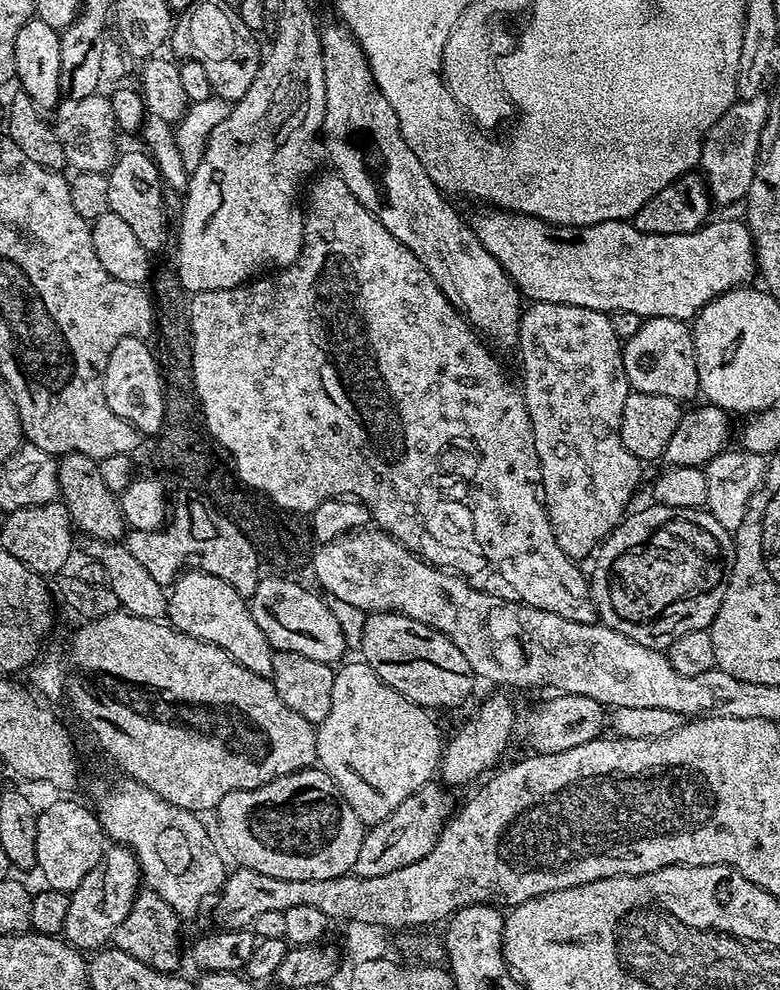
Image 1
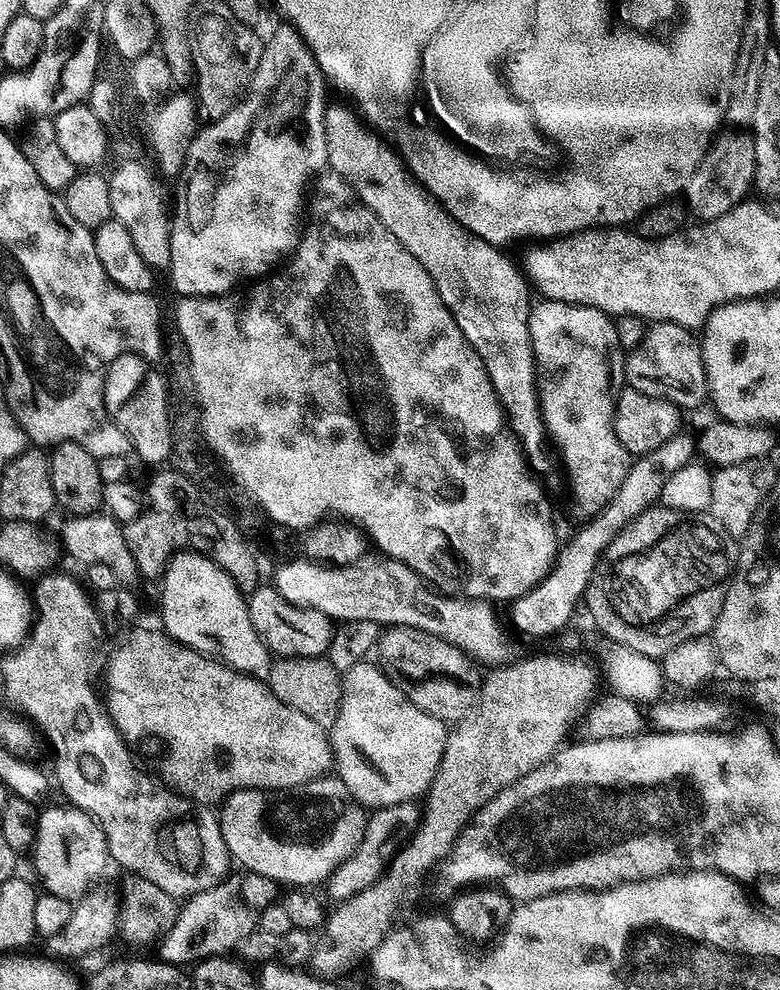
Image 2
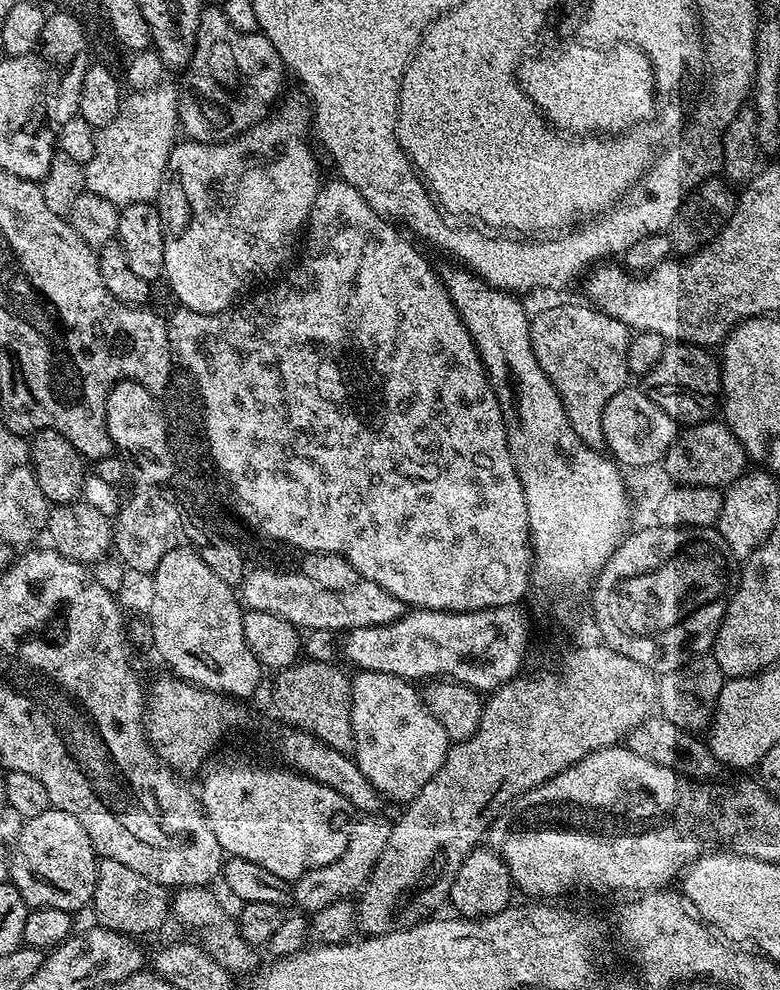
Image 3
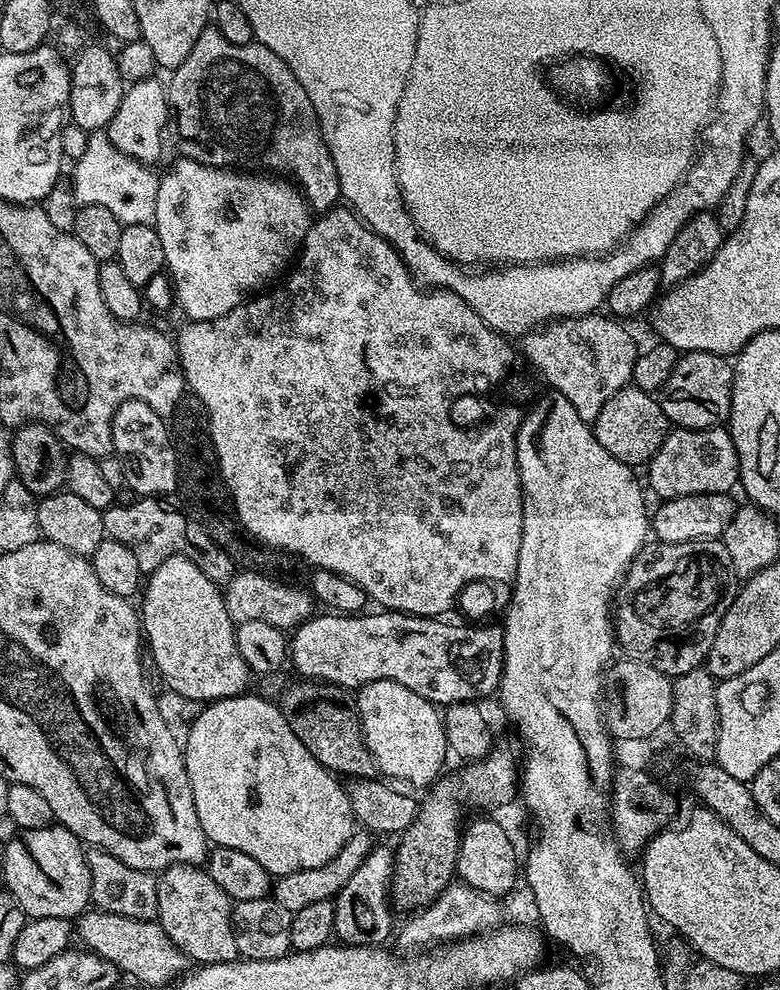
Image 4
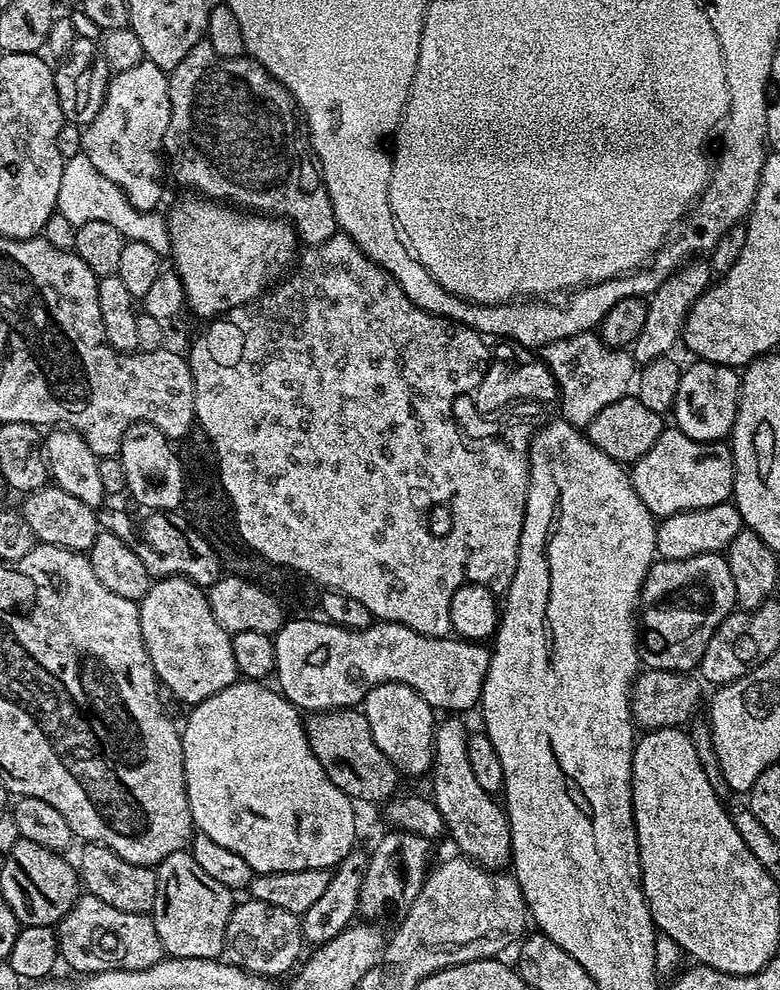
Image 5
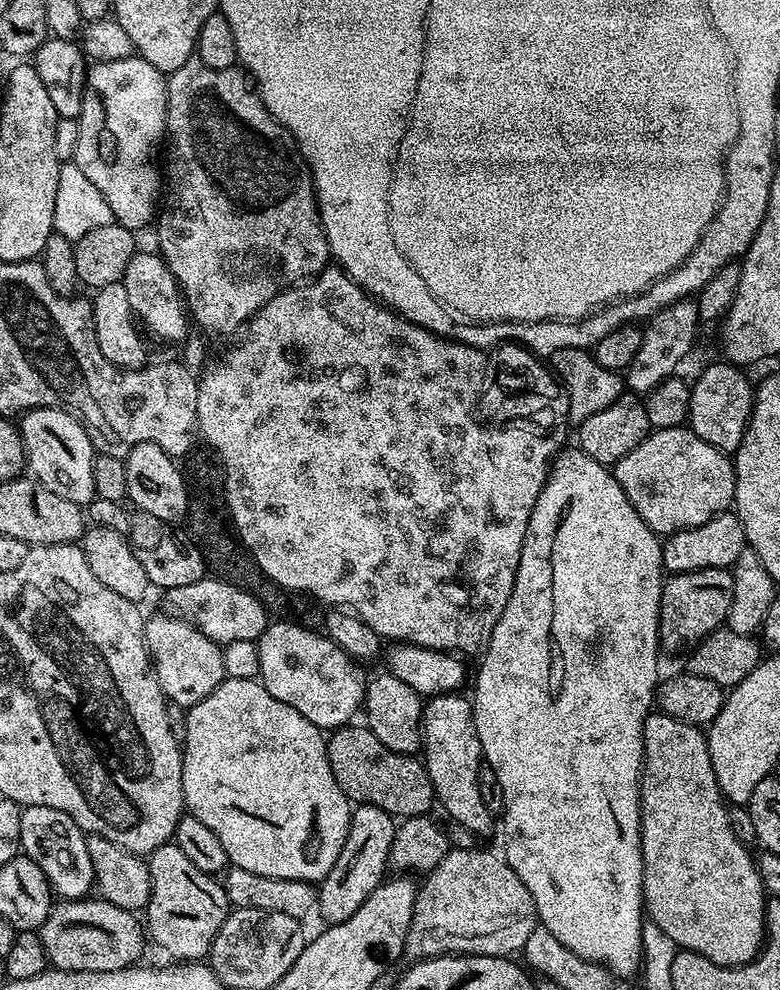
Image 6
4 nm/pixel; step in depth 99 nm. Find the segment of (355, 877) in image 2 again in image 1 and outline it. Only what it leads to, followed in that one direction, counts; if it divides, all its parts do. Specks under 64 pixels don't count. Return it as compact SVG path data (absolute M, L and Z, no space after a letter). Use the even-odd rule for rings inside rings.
M429 782L394 810L382 822L371 825L365 831L362 850L358 850L358 858L354 869L355 875L362 878L378 878L378 874L390 874L390 870L402 870L402 866L410 866L410 862L418 862L418 858L426 858L430 850L438 842L444 825L454 815L452 796L449 789L440 782Z

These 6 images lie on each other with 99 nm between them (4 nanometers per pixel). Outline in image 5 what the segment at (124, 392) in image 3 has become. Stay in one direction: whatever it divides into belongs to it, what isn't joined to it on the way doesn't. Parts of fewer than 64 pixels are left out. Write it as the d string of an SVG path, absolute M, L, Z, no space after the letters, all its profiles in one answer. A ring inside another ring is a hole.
M150 422L131 424L120 443L120 454L118 458L122 462L122 470L126 470L127 495L132 495L144 507L141 509L176 510L183 505L184 468L180 465L180 457L177 449L174 447L173 441L164 436L162 430L158 430L158 426L154 426Z

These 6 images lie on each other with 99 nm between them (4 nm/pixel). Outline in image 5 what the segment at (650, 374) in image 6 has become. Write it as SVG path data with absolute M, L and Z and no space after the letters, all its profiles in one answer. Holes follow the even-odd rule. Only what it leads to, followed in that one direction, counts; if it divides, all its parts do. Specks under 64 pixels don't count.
M692 258L680 265L675 274L658 290L654 290L647 297L648 309L646 310L646 323L642 326L642 334L638 334L635 344L630 351L636 359L637 365L649 364L651 360L657 360L660 356L667 356L673 350L675 344L681 343L684 335L684 323L698 298L713 283L714 273L711 263L704 258Z

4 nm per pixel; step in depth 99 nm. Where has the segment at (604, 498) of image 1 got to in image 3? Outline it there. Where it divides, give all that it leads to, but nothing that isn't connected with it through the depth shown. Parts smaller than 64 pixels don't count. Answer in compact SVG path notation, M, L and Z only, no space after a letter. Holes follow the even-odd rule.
M581 302L542 309L531 317L530 331L534 358L538 358L538 366L542 366L546 378L550 378L554 390L558 390L574 434L578 434L586 446L603 449L602 410L606 410L606 402L621 392L630 380L626 366L630 330L618 322L618 318L610 318L610 314Z

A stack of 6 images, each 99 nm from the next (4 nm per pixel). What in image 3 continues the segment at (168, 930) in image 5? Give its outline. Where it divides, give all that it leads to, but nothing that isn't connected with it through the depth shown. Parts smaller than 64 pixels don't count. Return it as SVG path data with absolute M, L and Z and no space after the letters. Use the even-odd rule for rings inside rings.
M211 887L202 888L177 888L170 900L170 912L184 928L189 928L193 932L195 939L200 947L206 949L210 958L218 962L228 972L239 974L239 972L248 972L252 974L257 971L256 964L257 949L246 938L242 938L237 921L220 905L218 897L212 893Z

